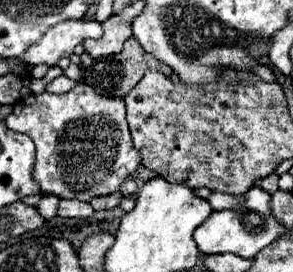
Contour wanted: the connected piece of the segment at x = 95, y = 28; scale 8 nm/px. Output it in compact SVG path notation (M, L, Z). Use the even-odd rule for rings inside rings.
M65 20L57 26L51 26L47 34L29 46L21 54L21 62L33 68L37 64L55 66L61 58L69 58L73 48L87 38L101 38L101 24L95 20Z

